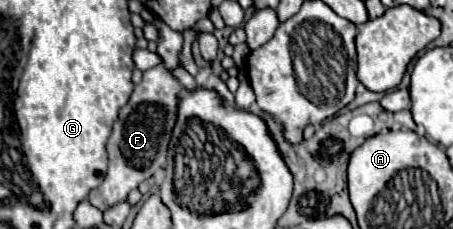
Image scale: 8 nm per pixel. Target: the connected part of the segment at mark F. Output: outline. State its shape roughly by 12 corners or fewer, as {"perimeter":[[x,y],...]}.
{"perimeter":[[159,19],[161,63],[143,73],[107,141],[101,211],[167,161],[183,35]]}

